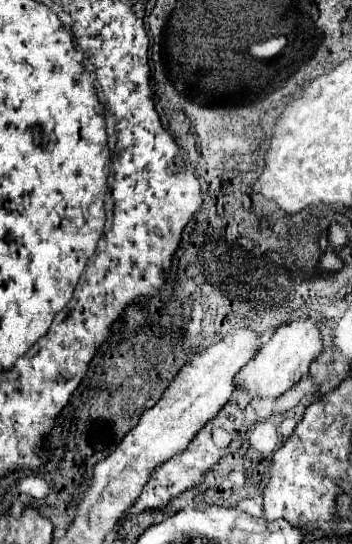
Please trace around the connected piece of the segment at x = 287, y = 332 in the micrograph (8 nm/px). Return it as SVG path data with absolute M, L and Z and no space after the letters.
M300 319L294 323L282 325L270 337L270 341L262 345L258 355L240 369L240 373L236 375L236 387L246 391L252 399L280 397L282 393L292 389L300 379L308 375L310 363L320 355L322 350L323 342L320 339L320 331L312 319Z

